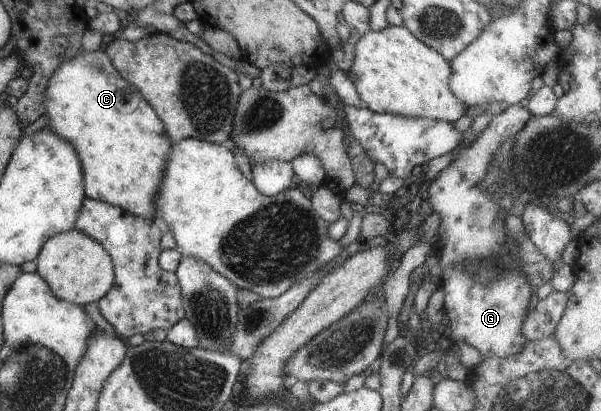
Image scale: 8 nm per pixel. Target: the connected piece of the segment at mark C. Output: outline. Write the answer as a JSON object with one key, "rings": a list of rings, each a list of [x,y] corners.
{"rings":[[[80,50],[77,56],[62,62],[48,80],[44,105],[47,127],[69,141],[78,154],[84,196],[122,208],[129,215],[153,221],[156,212],[154,196],[158,192],[158,184],[162,182],[171,144],[155,111],[135,87],[119,76],[105,52]]]}

